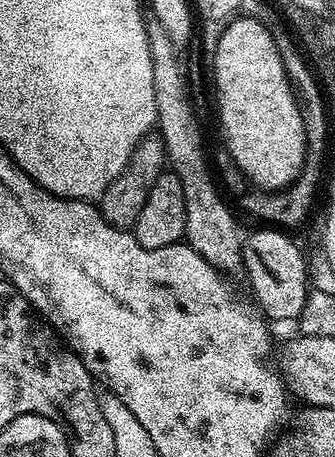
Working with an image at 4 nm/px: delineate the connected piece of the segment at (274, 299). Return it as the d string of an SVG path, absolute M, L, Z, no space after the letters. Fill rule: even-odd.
M259 229L246 236L243 245L243 271L251 282L250 294L268 320L298 320L305 307L309 290L308 260L290 239L290 234L279 229Z

